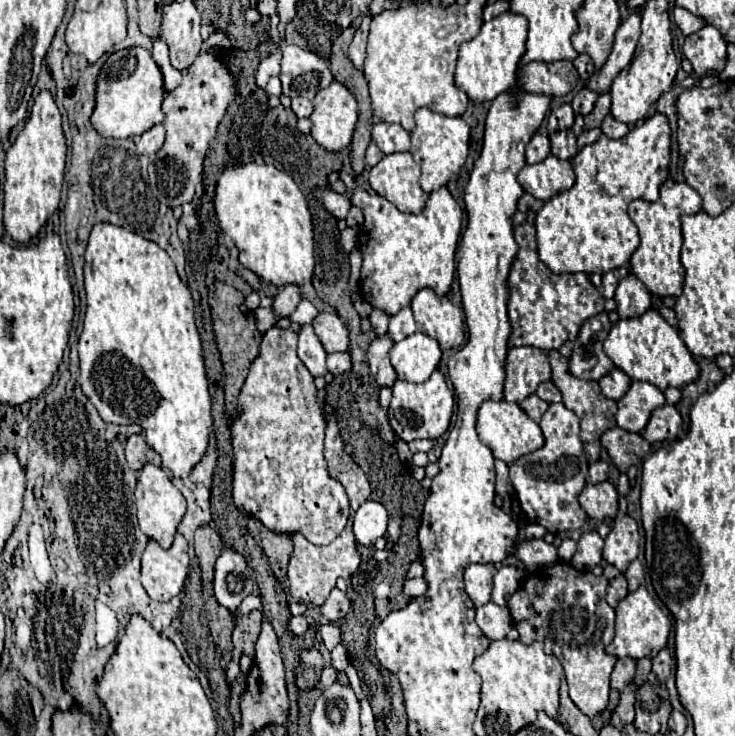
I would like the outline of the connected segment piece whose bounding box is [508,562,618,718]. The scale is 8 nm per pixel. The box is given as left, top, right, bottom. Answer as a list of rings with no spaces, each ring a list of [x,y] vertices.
[[[558,562],[550,568],[536,570],[526,578],[520,590],[510,598],[508,610],[514,620],[514,628],[520,632],[520,642],[542,642],[544,650],[548,654],[554,654],[560,658],[566,674],[566,682],[570,686],[570,698],[572,702],[588,716],[594,718],[598,712],[602,712],[608,704],[608,692],[610,692],[610,672],[616,664],[616,656],[606,652],[606,646],[602,638],[614,636],[614,608],[606,602],[606,588],[608,580],[604,576],[594,576],[592,572],[578,572],[566,562]]]

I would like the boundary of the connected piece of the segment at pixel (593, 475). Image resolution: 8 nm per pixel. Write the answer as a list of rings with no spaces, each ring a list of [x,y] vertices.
[[[598,460],[590,466],[590,472],[588,472],[588,482],[602,482],[602,480],[608,480],[608,464]]]

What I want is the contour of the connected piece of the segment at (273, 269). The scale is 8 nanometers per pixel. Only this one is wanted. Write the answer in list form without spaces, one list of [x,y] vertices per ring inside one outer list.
[[[250,162],[246,166],[224,168],[222,176],[218,178],[214,206],[216,206],[216,216],[220,220],[220,228],[234,240],[240,252],[240,264],[244,268],[252,270],[264,282],[274,286],[286,286],[286,284],[302,286],[306,278],[314,276],[316,258],[314,258],[312,216],[308,212],[308,206],[300,188],[288,174],[276,170],[274,166],[256,164],[256,162]]]

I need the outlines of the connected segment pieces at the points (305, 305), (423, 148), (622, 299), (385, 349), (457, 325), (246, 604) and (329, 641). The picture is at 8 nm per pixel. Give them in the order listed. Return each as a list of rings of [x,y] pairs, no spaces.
[[[302,300],[298,304],[298,308],[290,314],[290,320],[298,322],[298,324],[312,324],[316,316],[318,316],[318,310],[308,300]]]
[[[420,108],[416,112],[416,126],[410,132],[412,136],[412,148],[410,154],[422,168],[420,186],[424,192],[434,192],[442,186],[446,186],[450,180],[456,180],[466,158],[468,158],[468,138],[470,138],[470,126],[460,116],[446,116],[432,112],[428,108]]]
[[[626,274],[626,278],[618,282],[614,300],[620,318],[632,318],[644,314],[652,306],[652,294],[644,286],[644,282],[638,280],[634,274]]]
[[[388,334],[376,336],[368,348],[368,362],[370,362],[370,372],[374,374],[376,382],[380,386],[392,386],[396,380],[396,372],[390,364],[390,348],[392,348],[392,338]]]
[[[422,288],[412,298],[412,312],[418,330],[438,340],[442,350],[458,348],[464,342],[464,310],[446,296],[438,296],[430,288]]]
[[[248,596],[242,600],[242,604],[238,606],[238,610],[234,612],[234,616],[242,616],[242,614],[248,614],[250,610],[262,609],[262,603],[259,596]]]
[[[326,624],[326,626],[320,626],[320,636],[322,636],[322,642],[328,650],[332,650],[338,642],[340,642],[340,628],[334,626],[334,624]]]

